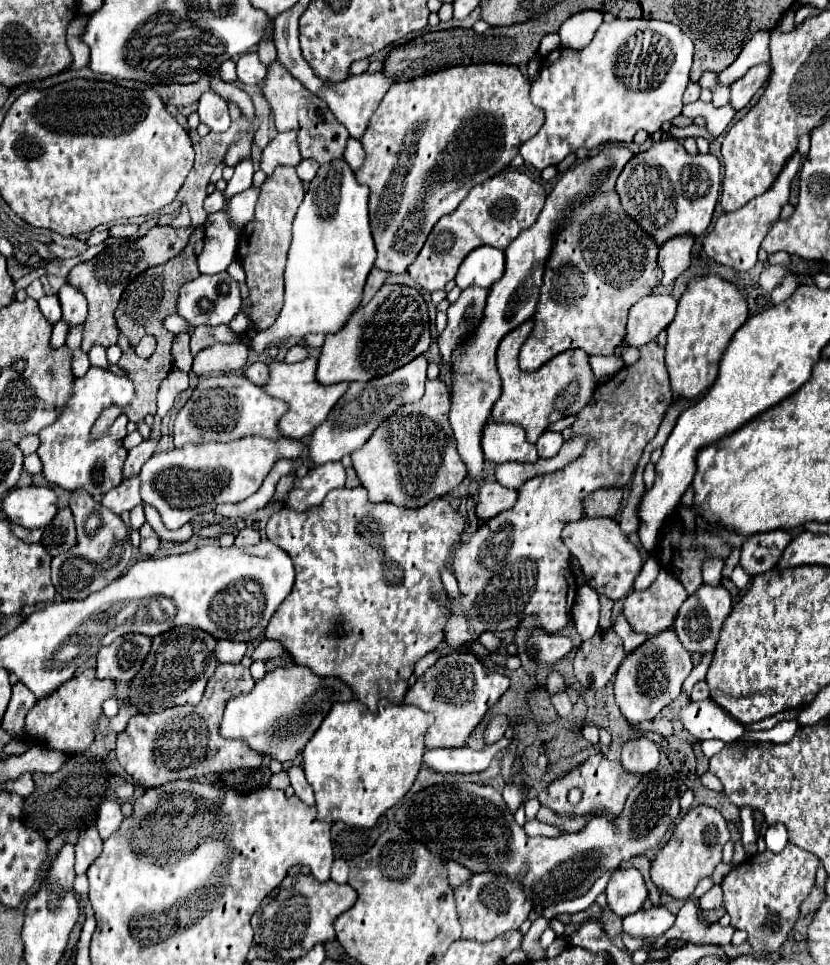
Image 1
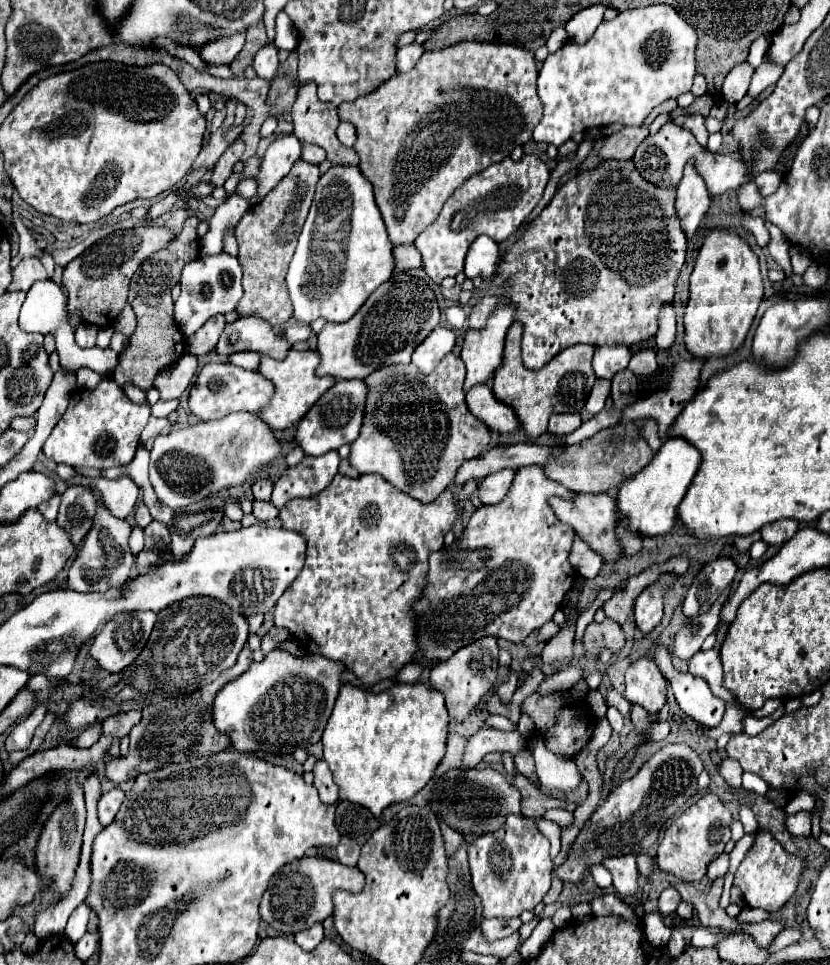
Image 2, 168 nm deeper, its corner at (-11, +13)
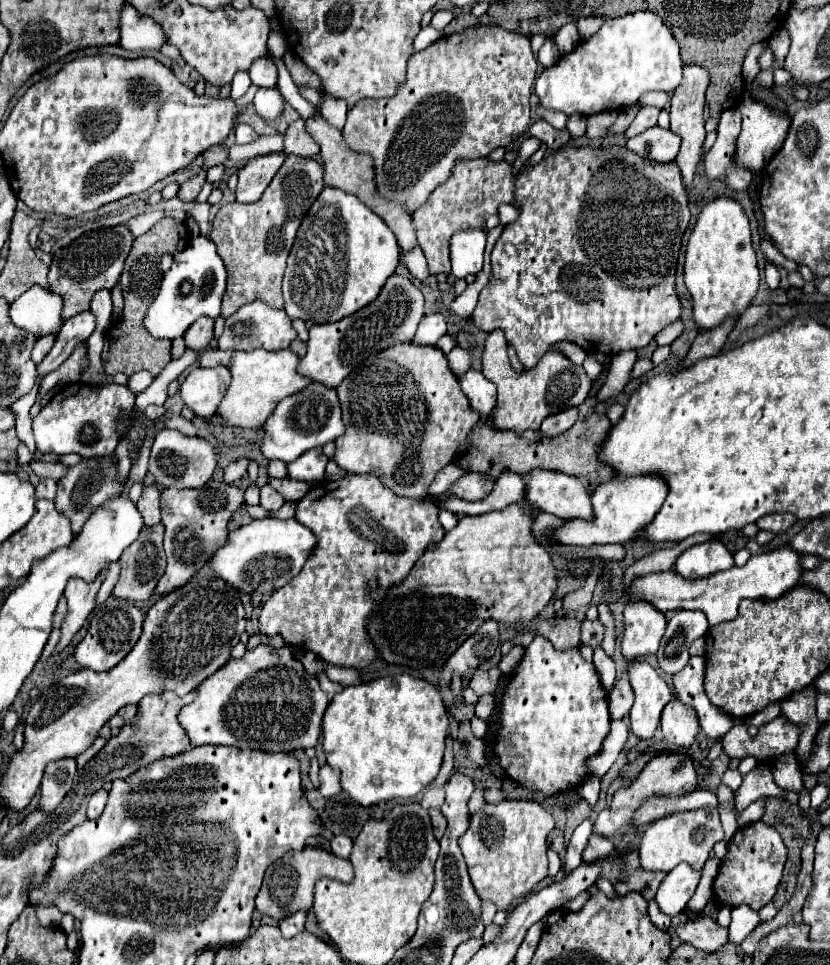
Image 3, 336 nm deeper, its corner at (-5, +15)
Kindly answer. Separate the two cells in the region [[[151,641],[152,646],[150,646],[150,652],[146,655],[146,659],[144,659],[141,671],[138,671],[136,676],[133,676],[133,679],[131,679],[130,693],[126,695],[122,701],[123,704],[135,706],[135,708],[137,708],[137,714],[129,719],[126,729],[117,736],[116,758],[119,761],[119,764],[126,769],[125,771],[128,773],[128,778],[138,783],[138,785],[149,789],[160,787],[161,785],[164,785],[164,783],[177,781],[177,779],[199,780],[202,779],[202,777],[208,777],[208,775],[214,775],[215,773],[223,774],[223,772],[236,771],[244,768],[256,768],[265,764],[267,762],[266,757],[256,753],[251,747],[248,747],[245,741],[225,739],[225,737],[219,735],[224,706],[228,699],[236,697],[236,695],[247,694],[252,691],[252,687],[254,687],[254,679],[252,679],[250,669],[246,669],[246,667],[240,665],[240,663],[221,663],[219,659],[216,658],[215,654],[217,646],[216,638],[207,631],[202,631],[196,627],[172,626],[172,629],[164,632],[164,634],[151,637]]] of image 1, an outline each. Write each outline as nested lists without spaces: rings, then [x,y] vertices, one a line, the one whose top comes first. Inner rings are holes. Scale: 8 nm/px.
[[[172,626],[171,630],[156,637],[151,637],[152,646],[146,655],[141,671],[130,681],[130,693],[124,697],[122,703],[137,708],[137,714],[159,713],[164,709],[185,704],[197,705],[200,703],[208,681],[221,664],[216,658],[217,640],[207,631],[192,626]]]
[[[221,663],[208,681],[202,699],[197,705],[185,704],[185,706],[164,709],[159,713],[132,716],[126,729],[118,734],[116,744],[116,758],[119,764],[126,769],[128,778],[149,789],[177,781],[177,779],[199,780],[215,773],[223,774],[223,772],[256,768],[265,764],[266,757],[248,747],[245,741],[225,739],[219,735],[224,706],[228,699],[236,697],[236,695],[247,694],[252,691],[252,687],[254,687],[254,679],[252,679],[249,668],[246,669],[240,663]]]

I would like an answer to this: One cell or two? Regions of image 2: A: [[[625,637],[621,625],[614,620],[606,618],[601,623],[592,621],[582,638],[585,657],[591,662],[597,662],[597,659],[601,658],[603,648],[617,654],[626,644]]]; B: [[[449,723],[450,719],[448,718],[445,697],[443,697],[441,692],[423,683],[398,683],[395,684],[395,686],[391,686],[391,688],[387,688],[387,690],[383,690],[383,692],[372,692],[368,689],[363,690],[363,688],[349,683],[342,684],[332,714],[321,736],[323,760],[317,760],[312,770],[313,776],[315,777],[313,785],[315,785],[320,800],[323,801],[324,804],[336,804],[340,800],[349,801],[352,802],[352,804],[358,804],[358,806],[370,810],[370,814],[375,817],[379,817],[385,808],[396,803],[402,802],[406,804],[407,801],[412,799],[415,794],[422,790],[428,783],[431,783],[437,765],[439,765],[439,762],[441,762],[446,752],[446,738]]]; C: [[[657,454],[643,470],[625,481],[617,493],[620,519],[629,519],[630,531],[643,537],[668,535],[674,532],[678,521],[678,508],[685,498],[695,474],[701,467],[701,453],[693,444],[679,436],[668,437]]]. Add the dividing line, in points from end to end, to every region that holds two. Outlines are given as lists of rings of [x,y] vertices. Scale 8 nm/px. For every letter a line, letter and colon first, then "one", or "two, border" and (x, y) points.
A: one
B: two, border (323, 759), (328, 765), (331, 777), (337, 788), (338, 800)
C: one

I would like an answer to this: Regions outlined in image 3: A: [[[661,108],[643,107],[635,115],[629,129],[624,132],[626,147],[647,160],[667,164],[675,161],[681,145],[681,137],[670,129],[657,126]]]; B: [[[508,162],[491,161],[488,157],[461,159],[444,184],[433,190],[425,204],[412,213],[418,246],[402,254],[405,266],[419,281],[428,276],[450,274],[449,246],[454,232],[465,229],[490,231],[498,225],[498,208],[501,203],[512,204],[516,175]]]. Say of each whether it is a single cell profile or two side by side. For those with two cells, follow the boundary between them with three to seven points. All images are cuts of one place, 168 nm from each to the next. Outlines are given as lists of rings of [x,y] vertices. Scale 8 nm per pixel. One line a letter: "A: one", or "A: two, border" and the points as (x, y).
A: two, border (656, 126), (647, 128), (627, 139)
B: two, border (418, 244), (425, 259), (430, 274)

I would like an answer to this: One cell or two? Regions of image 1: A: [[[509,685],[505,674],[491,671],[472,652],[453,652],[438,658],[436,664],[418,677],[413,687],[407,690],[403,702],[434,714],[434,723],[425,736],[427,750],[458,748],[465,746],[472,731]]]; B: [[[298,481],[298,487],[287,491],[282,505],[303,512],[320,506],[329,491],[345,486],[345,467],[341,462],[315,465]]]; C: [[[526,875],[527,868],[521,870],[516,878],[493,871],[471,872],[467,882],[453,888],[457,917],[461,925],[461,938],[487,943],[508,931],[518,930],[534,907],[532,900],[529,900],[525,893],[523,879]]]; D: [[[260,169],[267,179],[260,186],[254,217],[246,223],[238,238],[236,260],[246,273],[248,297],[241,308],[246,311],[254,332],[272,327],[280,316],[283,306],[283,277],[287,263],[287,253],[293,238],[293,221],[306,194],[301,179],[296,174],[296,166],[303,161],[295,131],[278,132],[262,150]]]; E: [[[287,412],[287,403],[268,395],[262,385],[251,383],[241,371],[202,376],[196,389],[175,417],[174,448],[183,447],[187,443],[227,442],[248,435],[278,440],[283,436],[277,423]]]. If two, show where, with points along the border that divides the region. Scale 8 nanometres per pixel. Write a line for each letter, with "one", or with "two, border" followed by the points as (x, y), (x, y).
A: one
B: one
C: one
D: two, border (294, 168), (291, 165), (279, 165), (268, 176)
E: one

